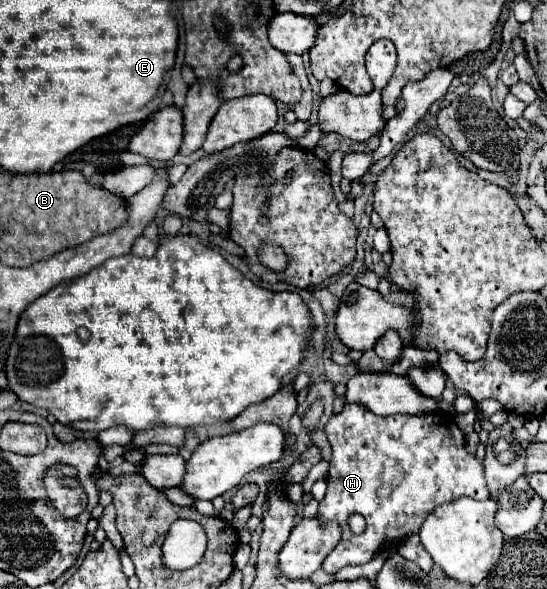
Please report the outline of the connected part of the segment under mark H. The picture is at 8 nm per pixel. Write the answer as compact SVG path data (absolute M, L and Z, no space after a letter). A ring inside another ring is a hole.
M347 403L339 415L333 415L325 425L325 433L333 455L329 459L329 477L327 477L327 493L319 503L317 517L321 521L337 521L343 527L343 537L339 545L327 555L323 569L327 573L337 573L345 565L363 565L371 561L371 557L389 545L393 539L401 539L407 535L415 535L423 523L423 519L437 507L449 501L455 501L463 495L473 499L491 497L483 473L483 463L477 455L465 451L463 443L451 435L451 423L445 423L441 415L389 415L379 417L367 409L357 407L355 403ZM353 513L361 513L367 529L361 535L351 533L347 525L347 517Z

